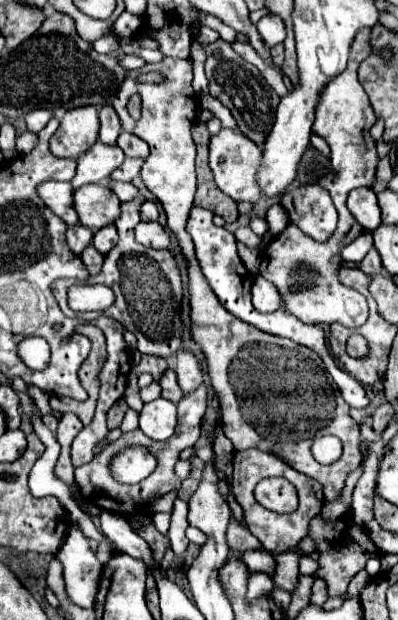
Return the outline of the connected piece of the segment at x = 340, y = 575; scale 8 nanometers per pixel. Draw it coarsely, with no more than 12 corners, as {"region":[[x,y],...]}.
{"region":[[349,513],[315,517],[309,535],[321,551],[315,577],[331,597],[347,591],[379,549]]}

